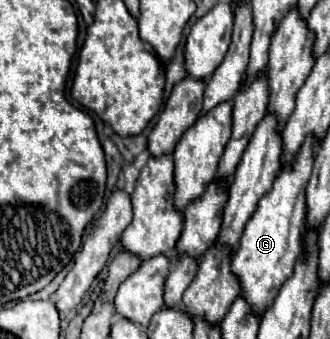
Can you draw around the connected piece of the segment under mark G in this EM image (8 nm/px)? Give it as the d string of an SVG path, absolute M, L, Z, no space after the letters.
M306 138L296 160L286 166L274 180L272 190L260 200L258 210L250 218L244 236L240 240L240 250L236 252L230 270L238 278L240 296L248 302L252 314L262 316L268 306L272 306L282 284L292 276L294 264L302 250L302 230L306 220L306 198L304 190L314 164L314 138Z

